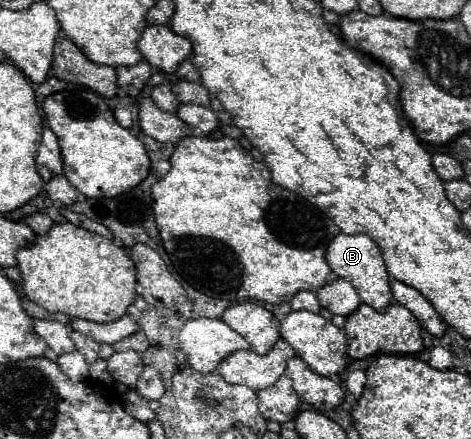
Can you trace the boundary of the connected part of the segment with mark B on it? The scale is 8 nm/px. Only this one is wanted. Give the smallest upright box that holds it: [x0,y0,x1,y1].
[327,233,391,309]

